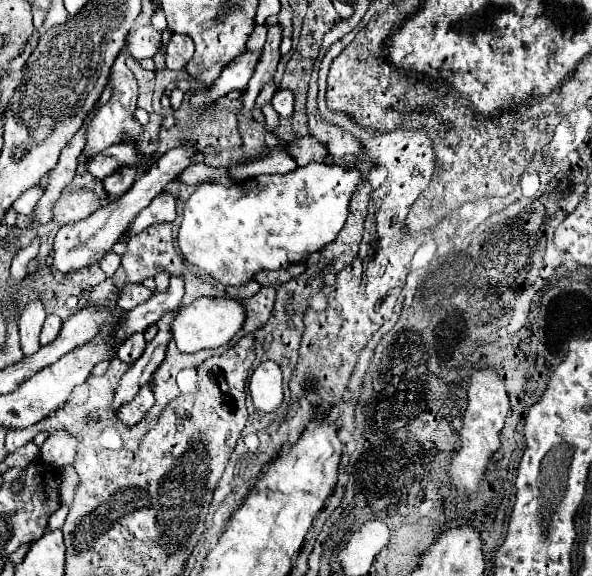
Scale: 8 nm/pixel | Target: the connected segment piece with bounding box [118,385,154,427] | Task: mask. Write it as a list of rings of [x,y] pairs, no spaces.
[[[144,385],[144,387],[140,387],[138,395],[132,401],[120,405],[118,417],[120,417],[122,423],[126,423],[126,425],[132,427],[132,425],[136,425],[148,413],[148,409],[152,405],[154,405],[154,393],[152,393],[150,385]]]

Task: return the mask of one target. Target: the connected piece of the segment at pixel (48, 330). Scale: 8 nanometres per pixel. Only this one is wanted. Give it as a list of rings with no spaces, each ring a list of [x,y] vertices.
[[[48,315],[40,333],[40,345],[48,345],[52,339],[56,339],[56,335],[60,333],[60,327],[62,327],[62,319],[58,315]]]

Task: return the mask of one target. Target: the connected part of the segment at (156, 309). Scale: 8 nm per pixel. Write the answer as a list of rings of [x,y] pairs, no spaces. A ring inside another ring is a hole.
[[[172,277],[166,293],[154,293],[148,301],[126,313],[118,329],[118,339],[122,341],[136,331],[146,331],[150,325],[156,325],[156,321],[162,315],[176,311],[182,305],[182,297],[184,297],[184,283],[180,277]]]

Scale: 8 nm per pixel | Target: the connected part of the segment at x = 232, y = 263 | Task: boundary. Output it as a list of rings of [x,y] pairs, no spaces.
[[[308,163],[286,175],[258,175],[230,187],[220,183],[202,183],[184,205],[178,247],[188,263],[206,271],[214,281],[222,285],[244,285],[256,271],[306,263],[312,253],[332,243],[346,223],[350,197],[360,183],[360,171],[342,169],[332,163]]]

